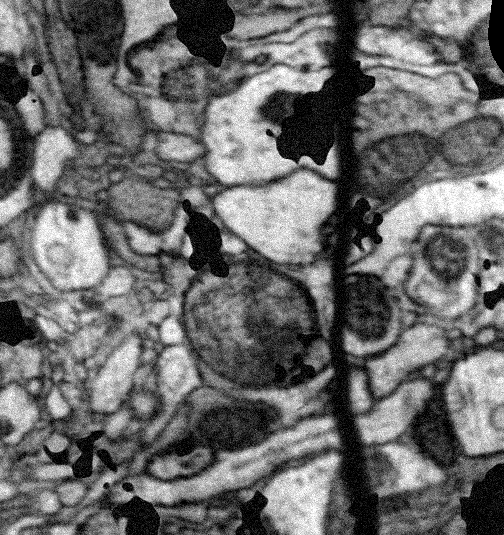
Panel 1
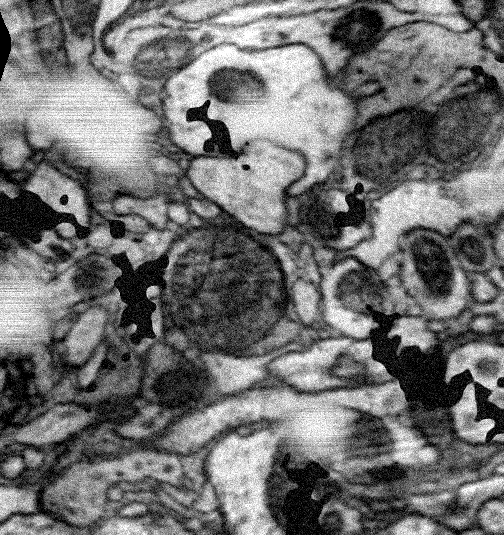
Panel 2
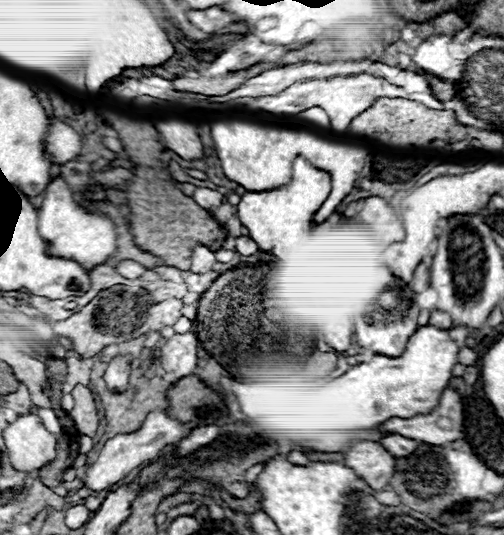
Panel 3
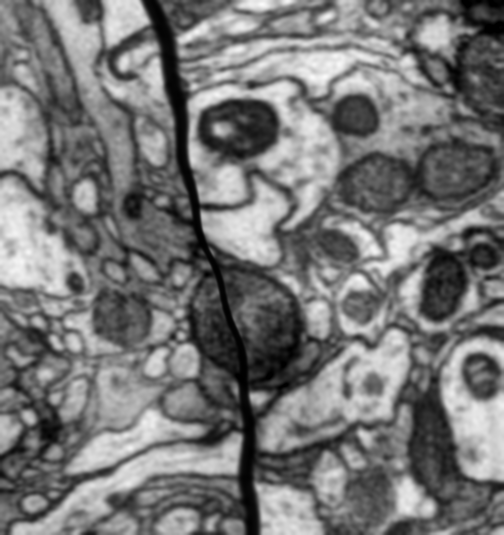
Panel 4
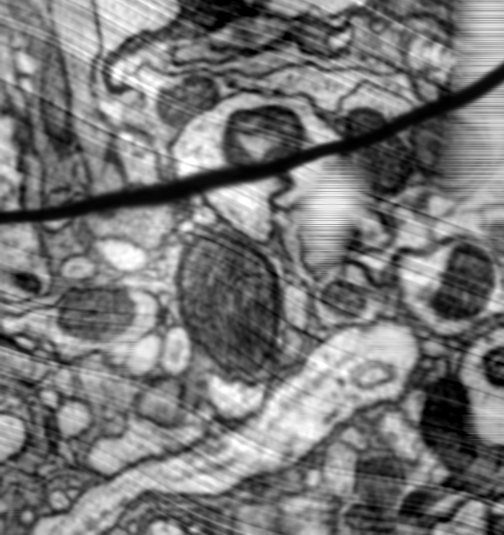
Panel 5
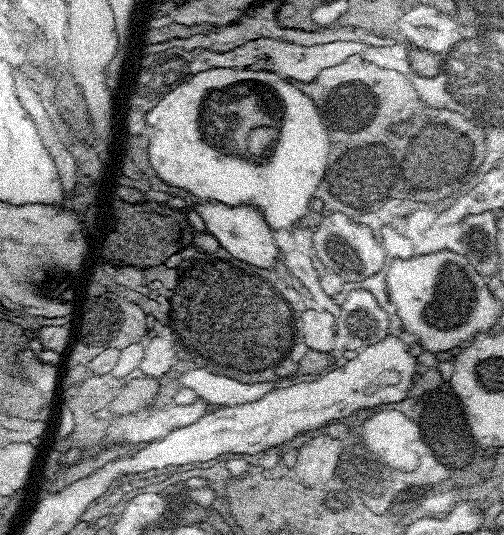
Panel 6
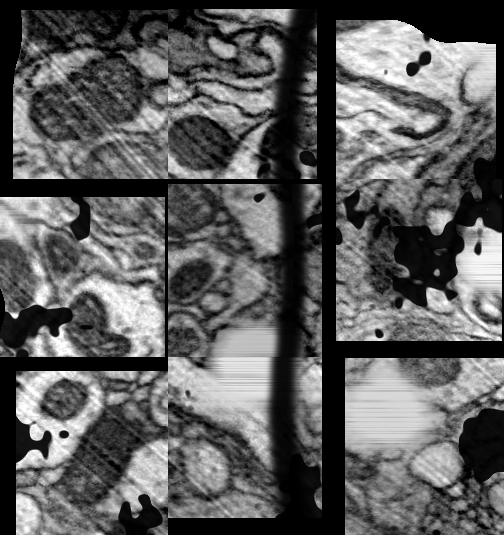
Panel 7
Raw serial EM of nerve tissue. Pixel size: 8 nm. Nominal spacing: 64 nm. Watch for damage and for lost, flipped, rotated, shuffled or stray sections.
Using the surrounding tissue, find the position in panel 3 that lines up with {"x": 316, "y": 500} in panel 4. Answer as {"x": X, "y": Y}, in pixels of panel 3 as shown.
{"x": 356, "y": 483}

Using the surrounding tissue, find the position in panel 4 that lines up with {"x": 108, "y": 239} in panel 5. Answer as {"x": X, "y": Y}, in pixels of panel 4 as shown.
{"x": 135, "y": 250}

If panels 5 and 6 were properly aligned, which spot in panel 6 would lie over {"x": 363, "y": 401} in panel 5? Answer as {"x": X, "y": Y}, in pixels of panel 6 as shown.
{"x": 367, "y": 406}

